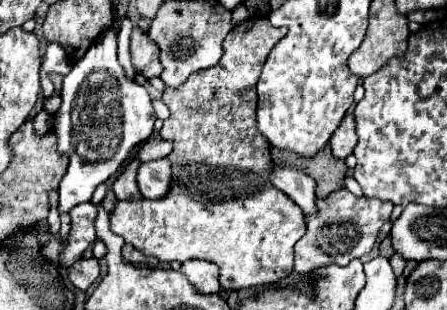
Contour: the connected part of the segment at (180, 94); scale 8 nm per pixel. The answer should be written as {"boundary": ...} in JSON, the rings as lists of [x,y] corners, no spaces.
{"boundary":[[[256,17],[256,19],[250,19],[242,25],[238,25],[234,31],[228,33],[228,37],[224,39],[224,55],[222,59],[218,61],[218,65],[214,67],[208,67],[208,69],[202,69],[198,71],[198,75],[190,75],[180,87],[168,87],[162,95],[162,101],[170,107],[170,117],[164,121],[162,129],[160,129],[160,137],[164,137],[166,141],[172,141],[174,149],[172,153],[168,155],[170,163],[172,163],[172,181],[170,181],[170,191],[162,197],[162,199],[146,199],[146,197],[140,197],[140,199],[124,199],[124,201],[118,201],[114,211],[110,213],[110,229],[124,237],[126,243],[134,245],[138,251],[142,251],[144,255],[152,255],[164,263],[170,263],[170,261],[188,261],[188,259],[204,259],[204,261],[212,261],[220,267],[220,285],[228,291],[238,291],[240,287],[258,287],[258,285],[270,285],[270,283],[276,283],[288,275],[292,275],[294,271],[294,255],[292,255],[292,247],[298,239],[302,239],[306,235],[306,223],[304,223],[304,213],[296,207],[296,203],[284,195],[280,189],[276,189],[270,181],[270,175],[272,175],[272,161],[270,161],[270,155],[268,155],[268,145],[264,141],[264,137],[260,137],[258,129],[256,129],[256,81],[258,81],[258,75],[262,71],[262,65],[270,53],[270,49],[284,37],[286,29],[276,29],[268,23],[268,19],[264,17]]]}

